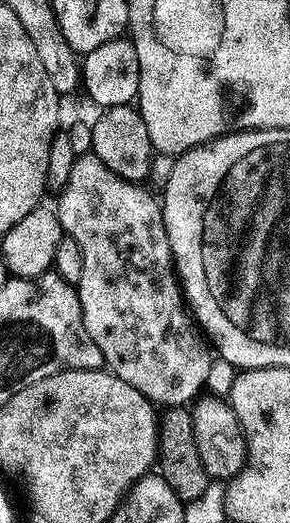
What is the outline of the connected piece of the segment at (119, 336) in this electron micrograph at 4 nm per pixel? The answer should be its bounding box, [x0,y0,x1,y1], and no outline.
[55,153,215,407]

